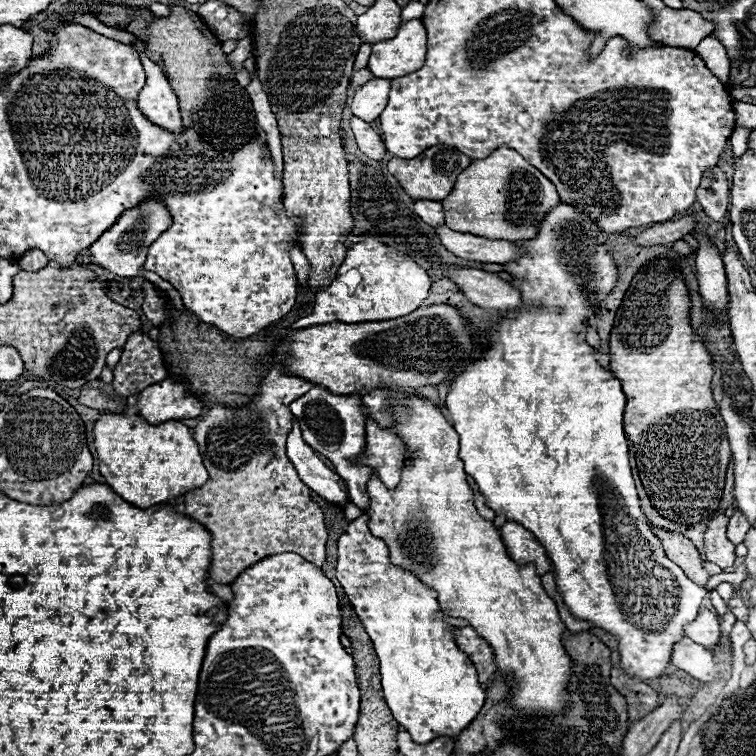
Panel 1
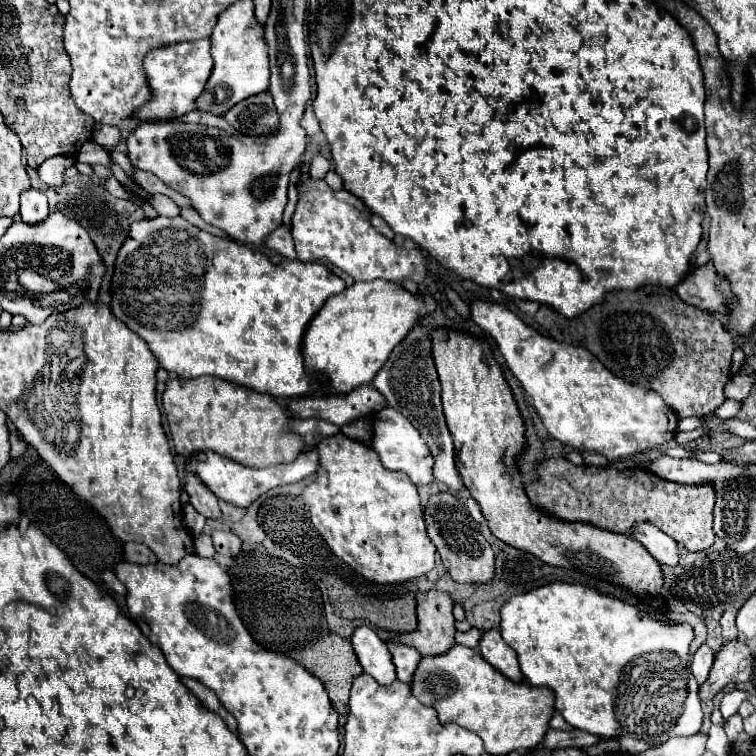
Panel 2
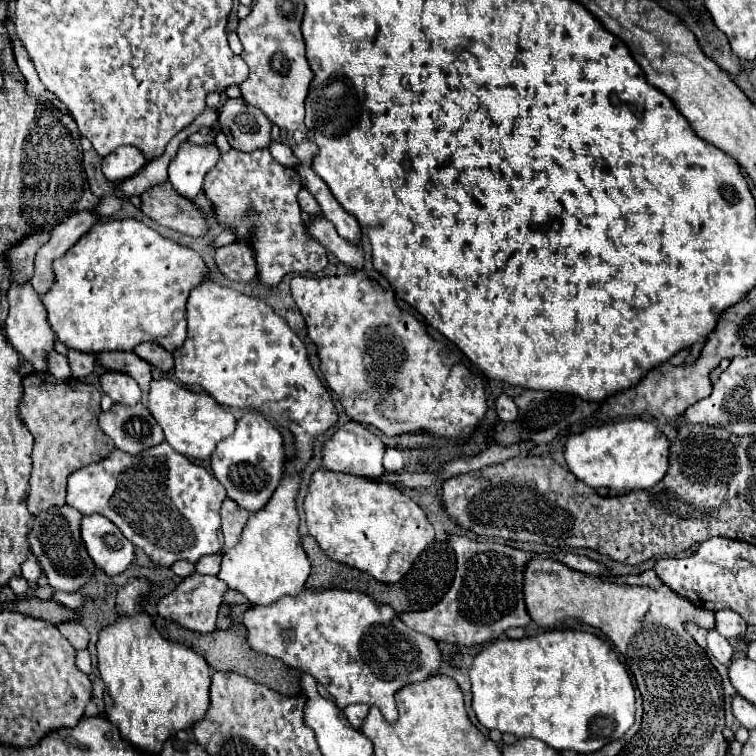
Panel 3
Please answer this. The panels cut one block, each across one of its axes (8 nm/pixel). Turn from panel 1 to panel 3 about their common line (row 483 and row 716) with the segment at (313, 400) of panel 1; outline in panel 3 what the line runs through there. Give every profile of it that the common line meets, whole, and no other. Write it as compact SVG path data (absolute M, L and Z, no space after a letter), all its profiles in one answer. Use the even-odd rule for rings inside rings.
M354 704L354 706L346 706L342 712L344 712L348 724L350 724L352 728L360 730L360 728L362 728L362 722L364 722L366 716L368 716L368 706L366 706L366 704Z

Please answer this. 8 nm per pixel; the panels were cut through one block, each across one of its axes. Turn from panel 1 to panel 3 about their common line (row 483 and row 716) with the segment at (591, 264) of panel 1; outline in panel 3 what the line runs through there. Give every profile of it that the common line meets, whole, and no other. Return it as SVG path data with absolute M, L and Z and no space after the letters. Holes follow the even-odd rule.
M550 630L522 640L496 640L486 646L470 668L472 710L486 730L500 730L516 738L538 738L550 748L590 754L624 736L635 722L635 687L616 652L590 632Z

